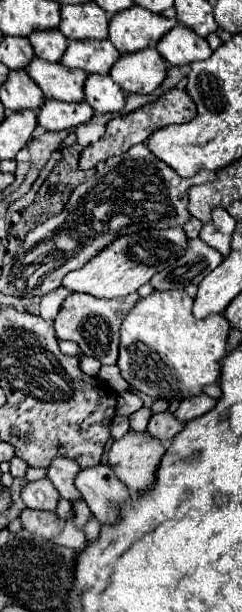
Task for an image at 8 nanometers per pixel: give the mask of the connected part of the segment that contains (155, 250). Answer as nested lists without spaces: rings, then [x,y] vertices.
[[[171,227],[163,231],[151,229],[143,233],[125,235],[113,241],[97,257],[93,257],[83,269],[71,271],[63,279],[63,287],[75,293],[89,293],[93,297],[103,297],[103,299],[125,297],[137,291],[143,283],[147,283],[155,273],[167,269],[167,265],[171,265],[175,259],[183,257],[185,251],[187,251],[187,235],[183,227]]]

